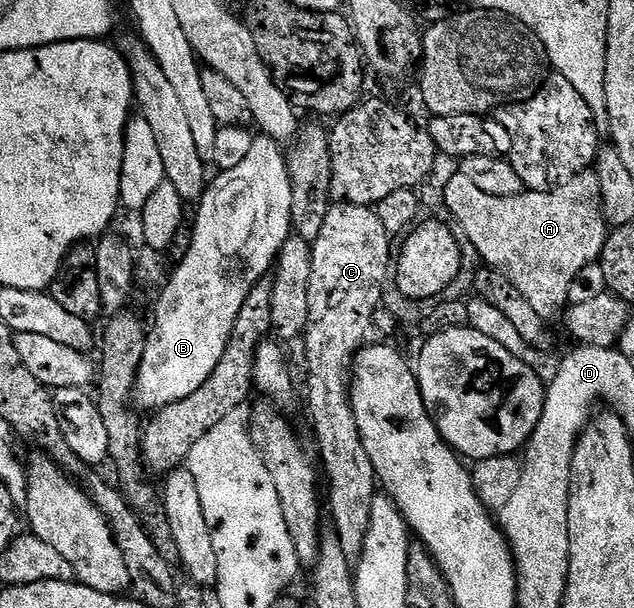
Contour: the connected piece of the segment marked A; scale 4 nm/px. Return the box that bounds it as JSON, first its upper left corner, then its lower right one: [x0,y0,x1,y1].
[444,171,610,319]

